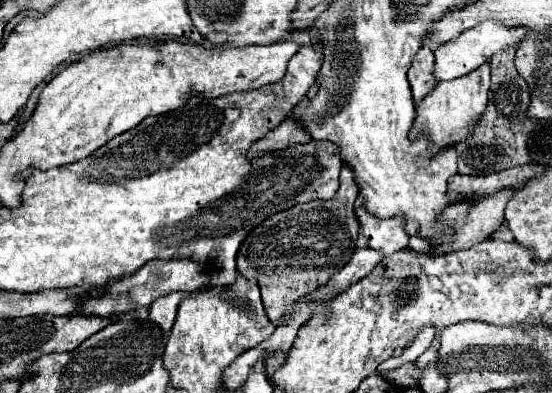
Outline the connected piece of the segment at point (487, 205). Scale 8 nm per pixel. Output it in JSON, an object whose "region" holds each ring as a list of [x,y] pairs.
{"region":[[[500,190],[494,196],[480,196],[476,200],[464,200],[458,204],[452,204],[446,208],[446,212],[442,212],[442,220],[446,220],[446,224],[454,224],[454,244],[434,244],[432,246],[432,254],[440,256],[446,252],[456,252],[456,250],[468,250],[480,242],[484,242],[486,238],[490,238],[490,234],[494,234],[502,222],[504,222],[504,208],[506,202],[512,198],[512,190]]]}

